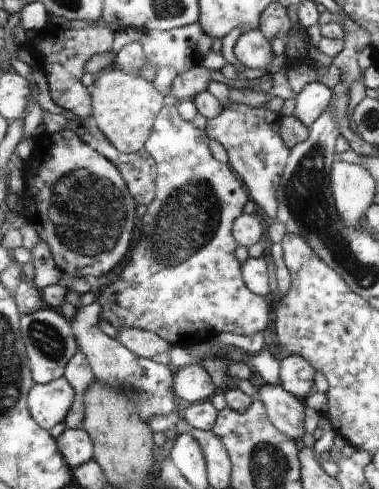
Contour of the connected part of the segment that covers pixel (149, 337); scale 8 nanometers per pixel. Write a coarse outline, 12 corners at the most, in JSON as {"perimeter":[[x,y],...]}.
{"perimeter":[[123,328],[117,340],[139,357],[170,349],[164,339],[139,328]]}

